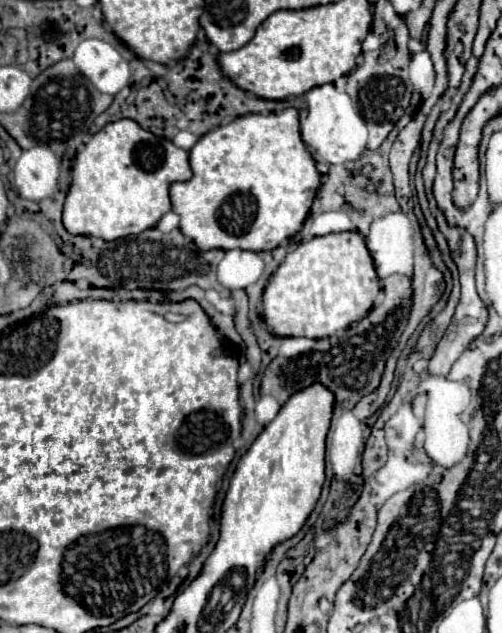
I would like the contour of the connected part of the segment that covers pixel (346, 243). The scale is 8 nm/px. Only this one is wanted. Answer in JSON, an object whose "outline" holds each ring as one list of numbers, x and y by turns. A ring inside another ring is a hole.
{"outline":[[329,233,313,237,287,253,263,293,265,323,279,337,323,339,361,321,381,291,381,279,359,233]]}

